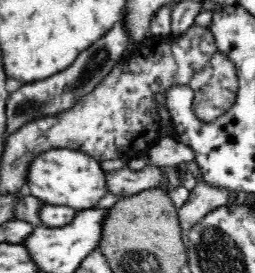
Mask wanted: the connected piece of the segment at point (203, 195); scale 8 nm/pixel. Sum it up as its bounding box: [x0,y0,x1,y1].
[177,181,229,235]

